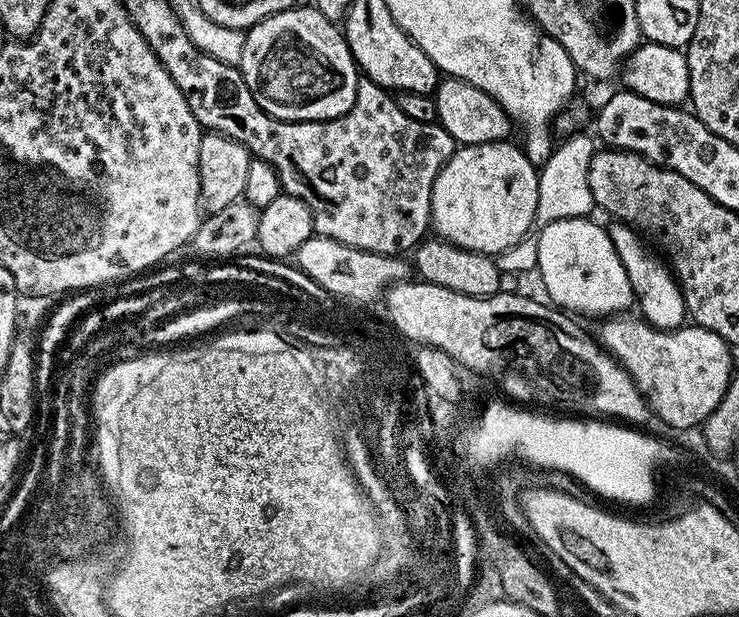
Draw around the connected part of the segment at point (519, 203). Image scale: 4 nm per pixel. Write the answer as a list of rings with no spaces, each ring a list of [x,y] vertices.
[[[512,142],[466,144],[457,147],[452,157],[436,175],[432,190],[432,223],[435,235],[441,240],[471,252],[499,254],[514,247],[529,235],[538,206],[539,175],[537,165],[528,159],[523,147],[515,148]]]

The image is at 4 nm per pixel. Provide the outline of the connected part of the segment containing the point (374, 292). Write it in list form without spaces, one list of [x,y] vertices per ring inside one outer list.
[[[313,235],[312,239],[305,242],[301,248],[294,254],[294,260],[300,263],[300,268],[317,284],[320,290],[329,292],[330,294],[340,294],[344,302],[357,300],[360,304],[368,304],[371,300],[378,301],[385,295],[393,284],[402,283],[409,279],[408,268],[410,272],[410,264],[408,264],[403,255],[383,256],[377,252],[363,252],[357,248],[351,248],[345,244],[338,243],[337,240],[331,240],[325,236]]]

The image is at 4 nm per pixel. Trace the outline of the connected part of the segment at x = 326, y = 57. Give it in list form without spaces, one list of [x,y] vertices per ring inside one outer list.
[[[311,6],[282,10],[278,14],[268,16],[264,20],[259,20],[253,28],[247,29],[247,31],[244,32],[242,62],[238,67],[240,72],[244,75],[246,86],[250,86],[250,94],[254,94],[254,98],[258,102],[258,106],[263,110],[263,112],[270,114],[275,120],[290,120],[293,122],[299,122],[301,120],[333,120],[339,116],[345,116],[356,97],[358,69],[356,66],[356,60],[352,57],[352,51],[346,42],[343,31],[341,31],[333,21],[325,18],[317,8]]]

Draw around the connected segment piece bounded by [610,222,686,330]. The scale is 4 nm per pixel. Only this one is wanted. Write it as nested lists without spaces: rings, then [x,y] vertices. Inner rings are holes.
[[[613,223],[610,228],[610,235],[618,258],[630,278],[632,294],[638,301],[638,308],[640,304],[641,314],[639,313],[639,315],[654,328],[675,330],[681,327],[686,320],[686,309],[684,294],[675,275],[663,263],[660,265],[648,253],[647,246],[643,244],[645,241],[642,239],[641,233],[629,224]]]

